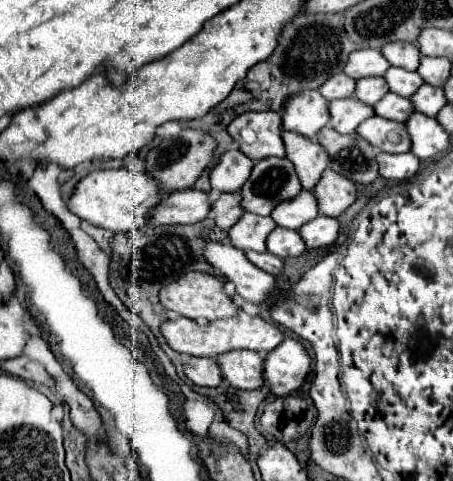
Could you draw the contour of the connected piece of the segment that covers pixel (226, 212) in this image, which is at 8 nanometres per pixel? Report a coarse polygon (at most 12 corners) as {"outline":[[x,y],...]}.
{"outline":[[222,193],[210,209],[228,231],[242,215],[240,193]]}

